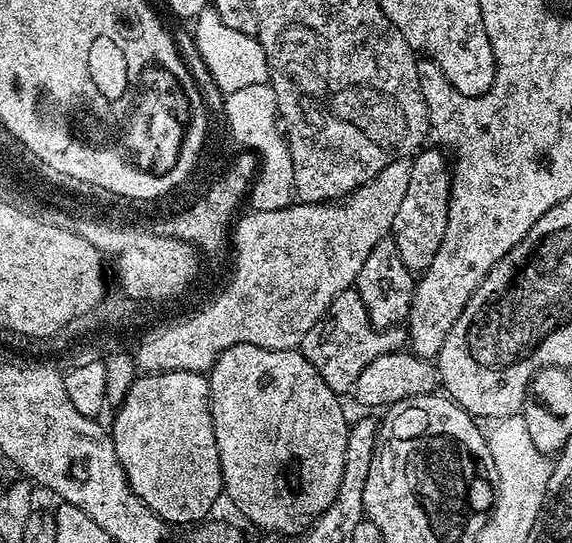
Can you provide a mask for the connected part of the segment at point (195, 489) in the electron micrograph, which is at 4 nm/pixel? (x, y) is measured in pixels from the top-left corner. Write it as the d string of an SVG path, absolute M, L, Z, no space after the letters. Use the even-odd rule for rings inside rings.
M154 371L151 373L141 374L134 381L134 385L130 385L130 389L126 393L126 397L122 401L120 407L115 408L116 415L110 422L110 434L116 452L118 453L118 461L122 465L122 469L126 473L126 477L130 481L130 489L134 489L134 493L138 497L142 497L142 501L146 505L150 505L152 512L158 518L164 520L170 525L175 523L188 523L187 525L195 525L201 521L207 520L208 515L212 511L212 506L216 503L216 498L221 498L222 488L224 486L224 478L220 472L220 458L218 457L218 445L214 441L214 429L212 428L212 405L208 393L208 380L199 371Z

